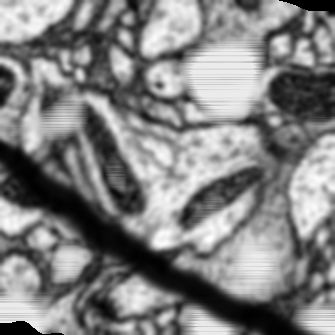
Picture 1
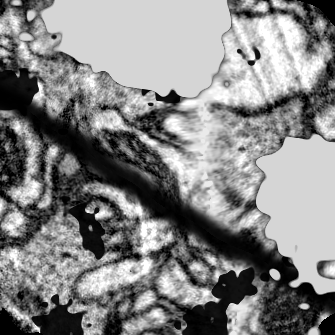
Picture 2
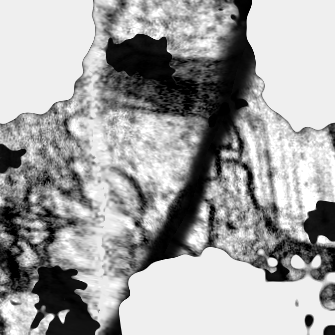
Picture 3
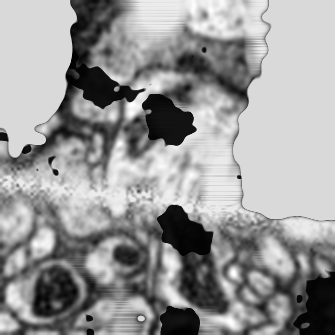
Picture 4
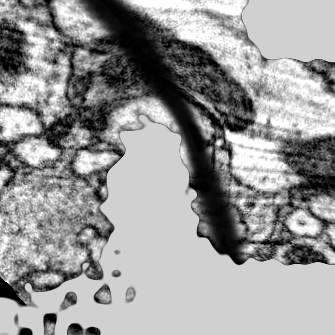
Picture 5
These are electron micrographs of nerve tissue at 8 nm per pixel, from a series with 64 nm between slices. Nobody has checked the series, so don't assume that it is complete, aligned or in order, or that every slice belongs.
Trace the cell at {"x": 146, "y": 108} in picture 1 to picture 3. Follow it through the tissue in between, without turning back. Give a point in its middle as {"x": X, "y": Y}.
{"x": 124, "y": 188}

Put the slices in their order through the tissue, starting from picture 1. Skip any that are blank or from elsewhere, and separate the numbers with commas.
1, 4, 2, 3, 5

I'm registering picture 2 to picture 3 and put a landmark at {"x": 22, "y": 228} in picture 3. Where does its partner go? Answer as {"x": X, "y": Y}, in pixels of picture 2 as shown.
{"x": 133, "y": 320}

